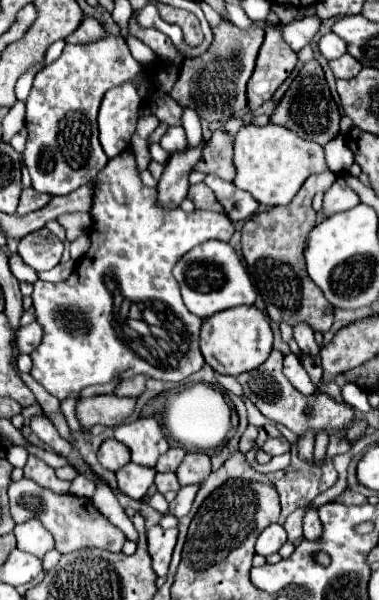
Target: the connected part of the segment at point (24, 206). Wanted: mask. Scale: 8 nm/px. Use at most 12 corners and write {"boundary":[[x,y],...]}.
{"boundary":[[24,188],[16,214],[44,208],[52,196]]}

